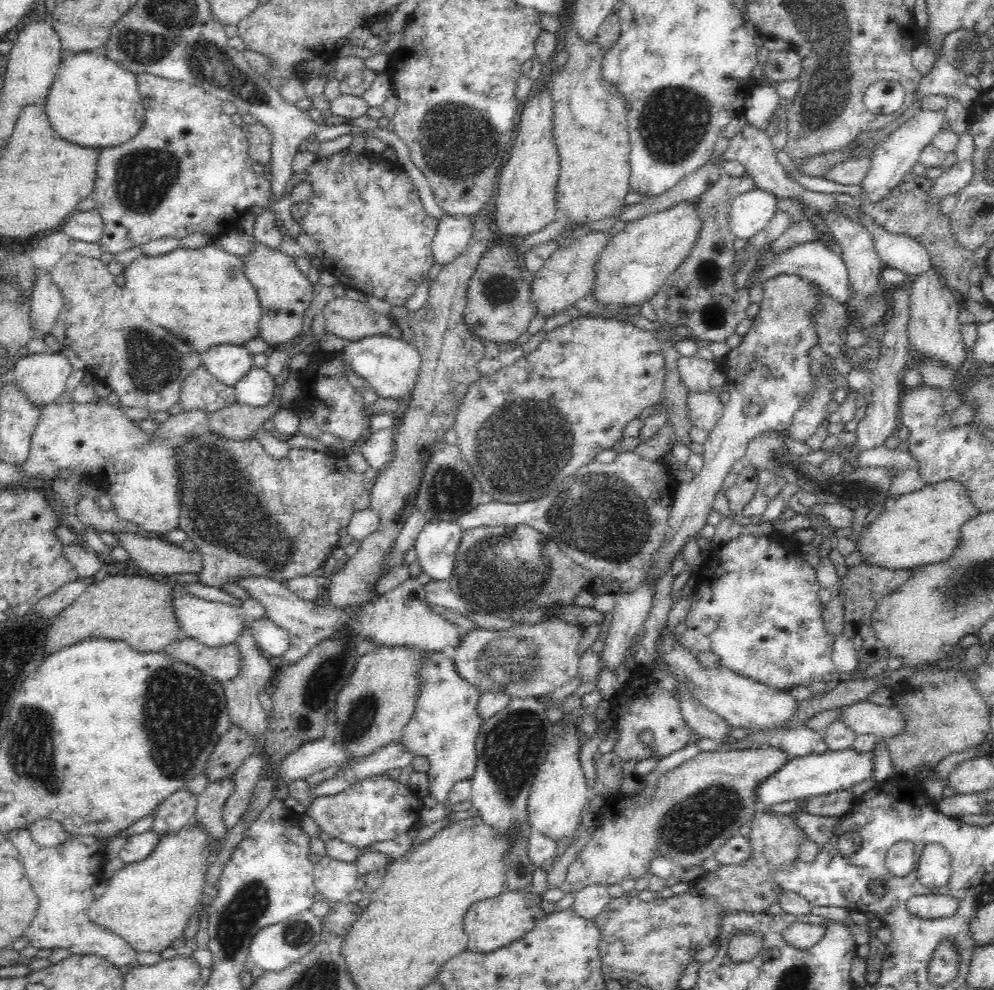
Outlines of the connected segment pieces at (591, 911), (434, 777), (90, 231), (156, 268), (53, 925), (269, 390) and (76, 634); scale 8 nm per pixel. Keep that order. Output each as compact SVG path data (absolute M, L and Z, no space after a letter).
M592 884L575 893L575 900L571 909L587 920L594 920L598 914L606 909L610 900L609 886Z
M440 651L424 652L422 664L418 668L418 681L420 688L418 688L416 712L403 729L399 742L414 756L428 758L426 775L430 794L436 798L437 804L421 810L416 823L420 823L420 827L423 828L448 815L444 802L452 786L458 780L471 778L475 771L477 754L474 741L484 718L477 713L478 699L482 692L457 673L453 658L445 657Z
M95 208L88 211L74 211L61 224L61 230L69 238L84 242L99 242L104 223Z
M208 244L196 249L178 247L158 256L142 253L125 268L123 286L132 291L133 303L150 318L150 322L170 330L178 340L188 343L202 355L212 345L222 343L243 346L251 338L259 336L260 301L243 268L245 263L243 264L242 257L226 252L218 244Z
M28 828L9 830L6 834L19 851L26 877L30 881L30 885L32 885L32 891L38 896L39 908L35 918L30 926L26 928L24 934L22 934L22 937L28 941L28 944L38 949L67 948L71 954L98 955L119 967L125 964L135 965L138 952L134 951L126 940L112 933L112 931L91 924L87 916L87 911L94 902L92 888L100 880L100 872L102 872L102 867L106 863L107 843L105 840L91 835L70 836L66 843L58 847L42 848L33 842Z
M252 368L233 386L236 401L254 407L264 407L271 404L274 398L274 377L262 368Z
M144 573L133 576L109 574L105 579L92 583L84 594L76 597L60 614L50 620L44 652L49 655L90 637L120 640L139 653L164 651L166 646L180 639L180 627L174 613L170 585L166 584L164 578Z

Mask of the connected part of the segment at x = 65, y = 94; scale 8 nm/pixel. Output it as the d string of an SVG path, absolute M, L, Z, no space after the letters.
M82 51L63 58L43 101L60 138L80 146L108 148L134 138L144 122L143 98L136 75L101 51Z

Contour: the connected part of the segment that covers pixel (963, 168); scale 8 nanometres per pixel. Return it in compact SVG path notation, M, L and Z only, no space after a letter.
M972 159L958 161L950 170L944 171L940 177L934 179L929 198L931 200L942 200L944 196L962 190L973 177L973 171Z

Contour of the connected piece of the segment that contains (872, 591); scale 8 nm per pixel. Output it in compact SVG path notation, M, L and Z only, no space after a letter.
M860 563L846 570L846 576L839 578L839 582L832 588L833 594L842 595L842 603L844 603L844 624L846 624L846 637L853 643L854 649L858 655L858 664L856 670L866 670L868 666L874 664L880 658L888 657L887 647L878 641L870 624L872 616L878 602L886 596L886 594L900 588L908 578L912 571L910 569L889 569L878 565L869 565Z

